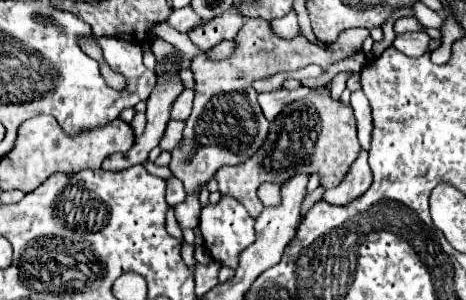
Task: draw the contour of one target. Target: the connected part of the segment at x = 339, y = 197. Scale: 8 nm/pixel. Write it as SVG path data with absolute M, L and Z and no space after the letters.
M362 151L360 157L354 161L352 169L348 171L348 177L342 181L340 187L328 189L326 193L324 193L324 189L318 187L318 189L314 189L310 193L310 197L316 199L316 201L324 199L324 201L328 201L332 205L348 205L348 201L358 199L362 193L365 193L372 182L373 176L368 165L368 155L366 155L366 151Z

